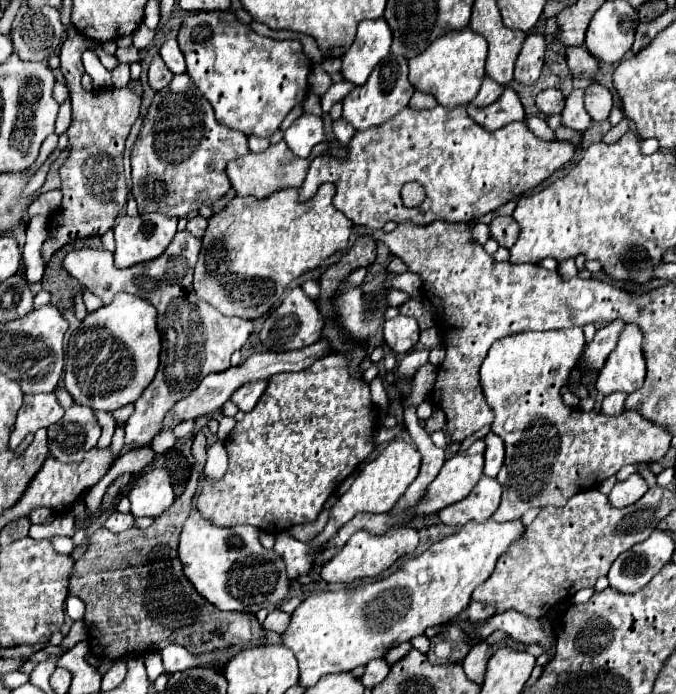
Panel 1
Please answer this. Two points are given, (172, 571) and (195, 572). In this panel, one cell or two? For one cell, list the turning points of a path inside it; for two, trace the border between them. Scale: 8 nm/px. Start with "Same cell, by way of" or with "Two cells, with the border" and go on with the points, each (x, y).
Two cells, with the border (188, 518), (185, 521), (178, 546), (178, 558), (183, 566), (183, 573), (201, 597), (207, 599), (209, 603), (218, 607), (221, 611), (233, 612)

